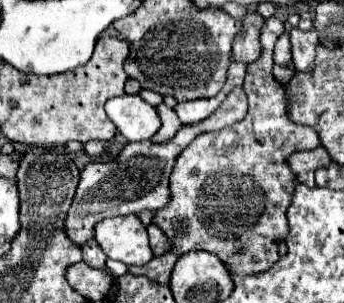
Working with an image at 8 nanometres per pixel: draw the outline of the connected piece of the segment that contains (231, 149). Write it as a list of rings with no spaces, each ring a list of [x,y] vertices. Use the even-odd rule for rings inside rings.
[[[269,17],[263,23],[259,37],[261,55],[247,65],[243,83],[249,97],[249,113],[245,119],[221,131],[199,135],[175,161],[169,185],[171,201],[167,207],[153,213],[153,223],[173,239],[175,249],[155,257],[143,267],[127,267],[131,275],[143,275],[155,283],[167,285],[177,259],[193,249],[215,253],[231,273],[261,273],[279,259],[277,243],[283,241],[289,231],[285,213],[295,187],[295,175],[285,159],[293,151],[315,149],[319,145],[315,129],[289,119],[287,87],[271,73],[273,59],[277,65],[291,65],[289,35],[283,31],[285,27],[279,17]],[[227,229],[231,229],[231,233],[227,233]]]

